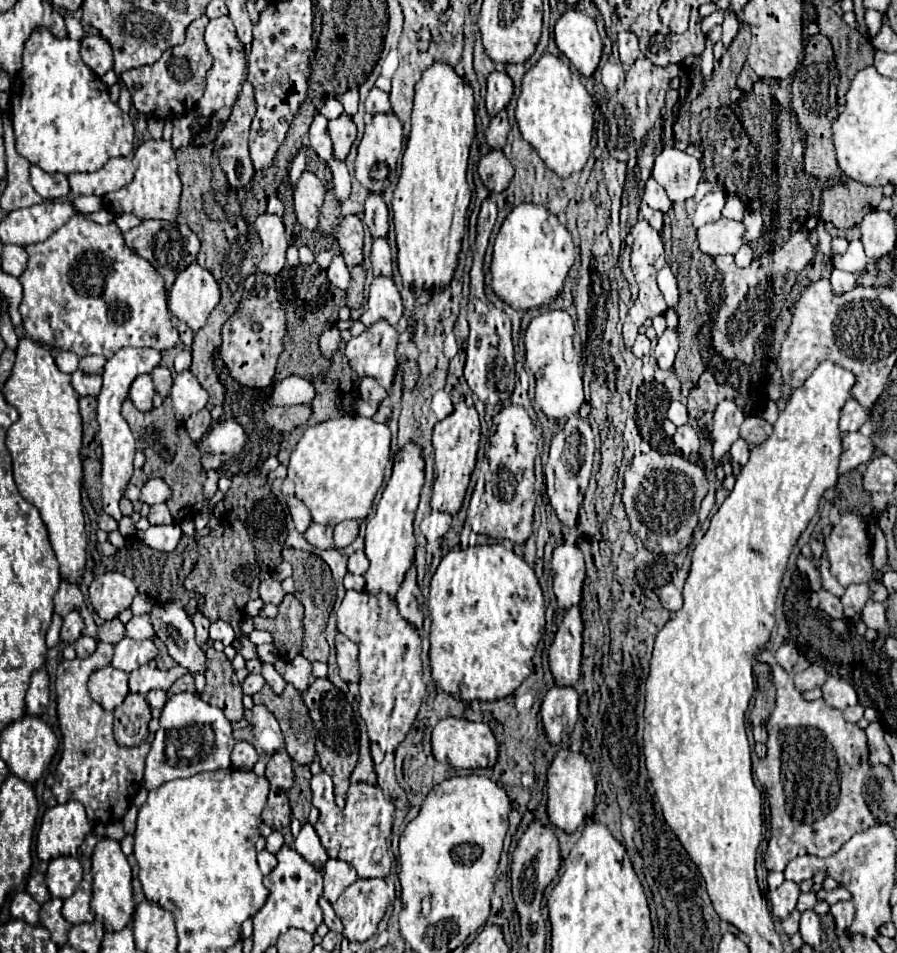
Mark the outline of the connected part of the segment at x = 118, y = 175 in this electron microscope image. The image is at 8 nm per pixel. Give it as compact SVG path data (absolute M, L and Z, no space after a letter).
M114 157L102 169L94 173L72 173L68 175L72 195L96 195L118 191L134 179L134 165L128 157Z

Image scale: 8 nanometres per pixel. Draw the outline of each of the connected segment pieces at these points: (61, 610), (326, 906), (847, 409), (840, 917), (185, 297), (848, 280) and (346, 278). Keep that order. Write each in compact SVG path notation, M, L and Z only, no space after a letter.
M62 581L56 597L54 597L54 613L64 617L66 613L78 609L82 605L82 593L76 585L70 585L68 581Z
M320 899L320 907L324 911L324 923L328 925L328 929L336 931L336 933L342 933L342 921L336 917L332 905L326 901L326 899Z
M848 399L840 411L840 423L838 423L838 429L842 433L850 433L850 431L858 431L866 421L866 411L860 409L860 403L858 401L852 401Z
M838 901L834 905L830 905L830 913L836 919L836 931L844 931L846 927L852 925L854 921L854 905L850 901Z
M192 263L184 273L180 273L180 277L176 277L170 289L168 309L192 331L198 331L208 321L218 301L220 291L212 273L198 263Z
M834 269L832 275L830 275L830 283L832 283L832 287L834 287L836 293L844 293L848 289L854 289L856 275L846 273L846 271L840 271L840 269Z
M336 255L334 261L330 263L330 267L328 267L328 279L330 279L330 283L334 287L348 289L348 285L350 285L350 271L348 271L342 255Z

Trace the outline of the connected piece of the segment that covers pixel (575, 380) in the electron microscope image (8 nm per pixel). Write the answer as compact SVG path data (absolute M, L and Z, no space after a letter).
M562 309L546 311L534 317L524 335L526 363L536 377L536 407L548 421L562 425L578 413L584 403L582 393L582 355L574 347L574 321Z

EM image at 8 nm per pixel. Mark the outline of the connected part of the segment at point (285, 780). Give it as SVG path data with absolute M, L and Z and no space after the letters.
M286 751L274 753L266 763L266 777L272 787L288 791L294 783L294 771L292 771L292 759Z

